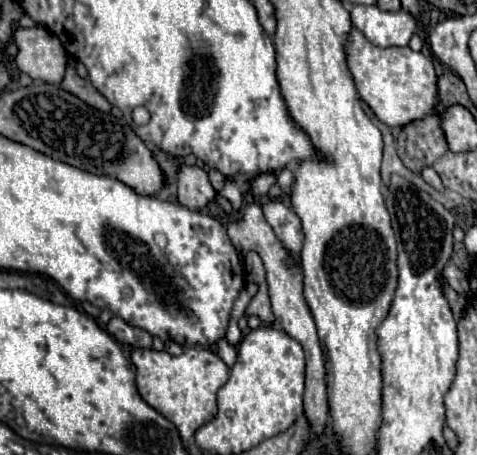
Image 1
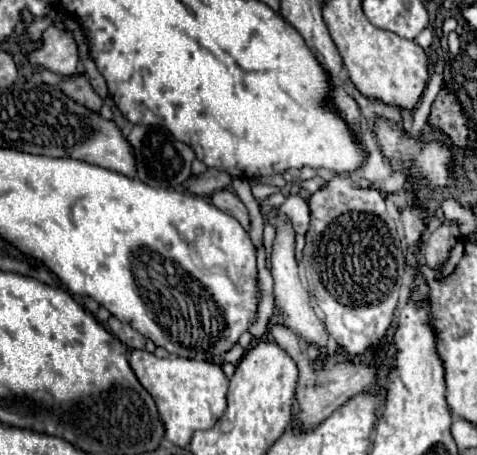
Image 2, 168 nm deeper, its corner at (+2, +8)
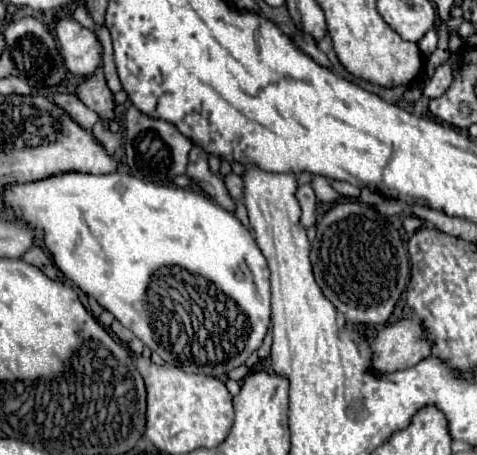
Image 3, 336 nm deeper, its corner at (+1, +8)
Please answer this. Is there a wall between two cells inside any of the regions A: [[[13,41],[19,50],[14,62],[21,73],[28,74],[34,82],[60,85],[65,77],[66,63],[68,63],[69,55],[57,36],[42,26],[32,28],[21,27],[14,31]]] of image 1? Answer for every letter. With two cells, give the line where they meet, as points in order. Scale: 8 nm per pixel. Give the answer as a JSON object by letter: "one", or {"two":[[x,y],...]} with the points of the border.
{"A":"one"}

